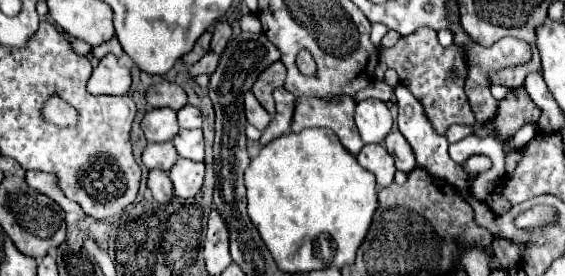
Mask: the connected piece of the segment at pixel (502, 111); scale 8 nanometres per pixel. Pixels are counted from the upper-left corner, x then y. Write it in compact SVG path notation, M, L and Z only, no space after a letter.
M524 87L512 89L502 101L498 101L498 111L494 119L486 121L486 125L476 125L476 137L500 137L510 139L524 123L536 123L540 117L540 107L530 99Z

